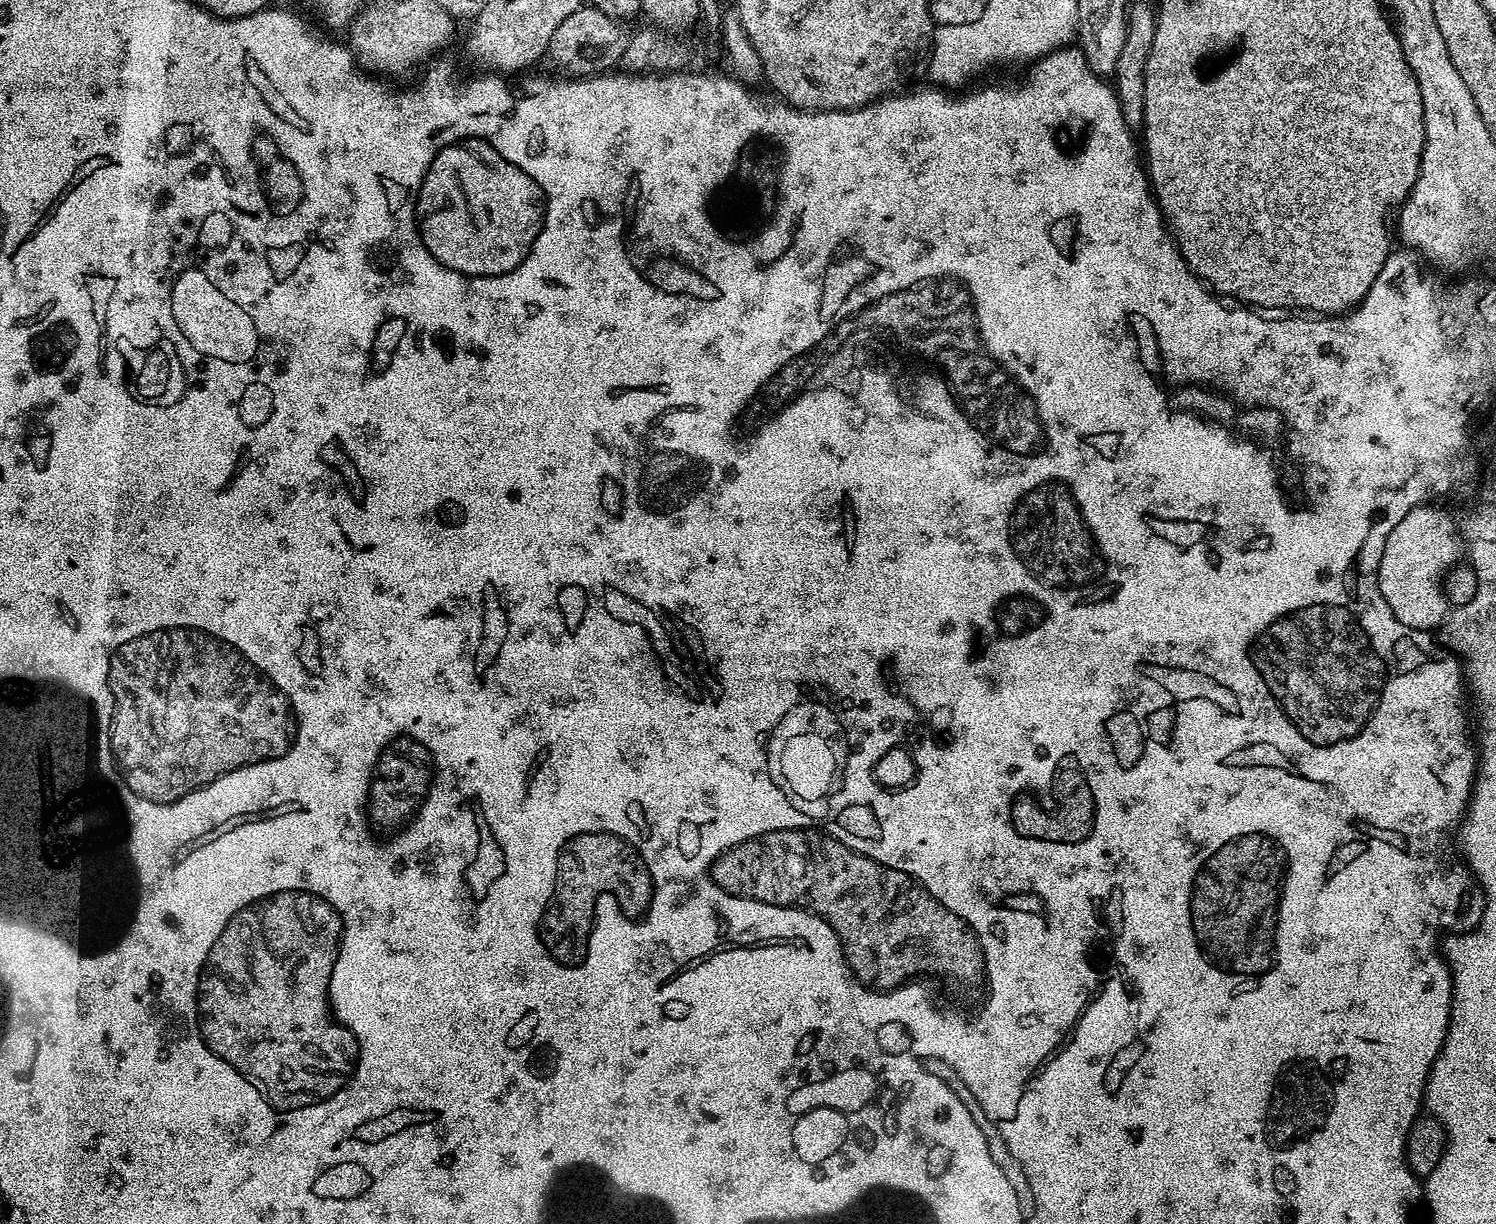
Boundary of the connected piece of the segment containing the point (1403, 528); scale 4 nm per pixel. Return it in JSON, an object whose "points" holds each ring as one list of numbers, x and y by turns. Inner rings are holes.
{"points":[[1427,504,1408,511,1387,535,1379,563,1379,593,1390,606,1395,620,1411,629,1437,629,1450,610,1449,597,1443,584,1447,574,1459,561,1462,540,1457,525,1455,528,1451,518,1438,508]]}

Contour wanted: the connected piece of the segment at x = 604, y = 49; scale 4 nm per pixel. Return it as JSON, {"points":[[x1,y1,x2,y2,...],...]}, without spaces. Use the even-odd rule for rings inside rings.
{"points":[[585,6,574,10,558,30,554,30,554,38,550,38,550,46,546,53,547,63,552,63,554,67,561,68,561,73,567,74,572,78,591,78,597,74,603,74,615,69,619,65,622,54,626,54,626,46,630,39,629,29,624,29,623,23,617,22,613,17,603,13,602,10]]}

